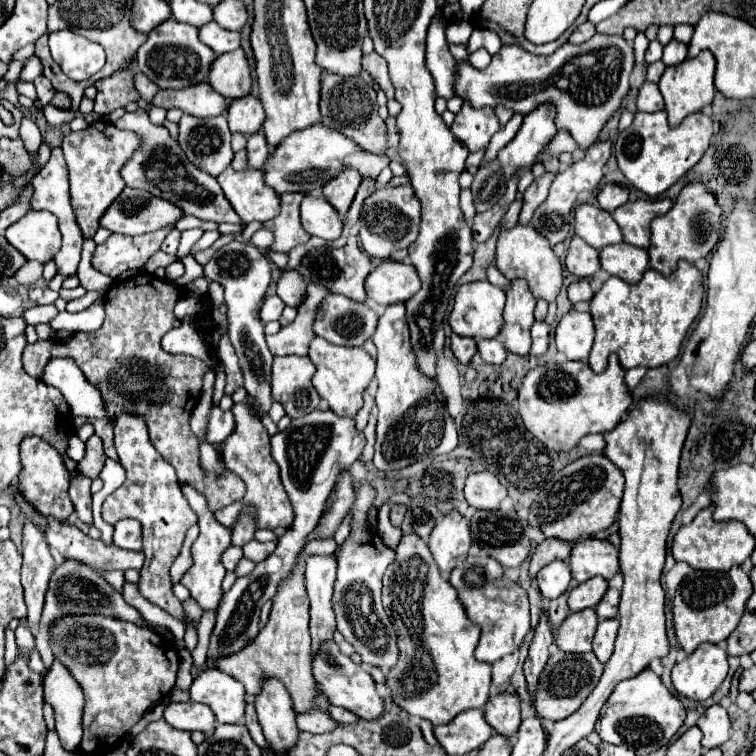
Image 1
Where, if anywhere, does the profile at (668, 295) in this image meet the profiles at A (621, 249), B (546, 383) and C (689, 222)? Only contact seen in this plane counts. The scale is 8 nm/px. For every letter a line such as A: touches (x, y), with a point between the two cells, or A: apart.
A: touches (627, 281)
B: touches (607, 364)
C: touches (672, 272)

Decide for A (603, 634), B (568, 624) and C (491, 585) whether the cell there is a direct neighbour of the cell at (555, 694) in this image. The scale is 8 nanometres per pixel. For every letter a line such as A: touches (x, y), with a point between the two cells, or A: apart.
A: touches (597, 657)
B: touches (575, 653)
C: apart

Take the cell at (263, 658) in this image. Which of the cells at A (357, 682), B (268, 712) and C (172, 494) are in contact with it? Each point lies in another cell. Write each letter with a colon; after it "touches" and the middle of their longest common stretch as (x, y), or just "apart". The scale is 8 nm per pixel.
A: touches (312, 673)
B: touches (285, 690)
C: apart

